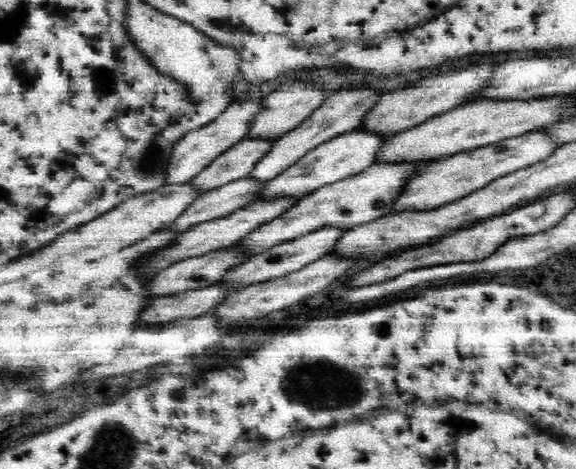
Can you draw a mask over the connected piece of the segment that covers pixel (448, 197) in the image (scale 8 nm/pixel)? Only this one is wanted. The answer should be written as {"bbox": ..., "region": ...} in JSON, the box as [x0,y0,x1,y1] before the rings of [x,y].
{"bbox":[393,131,557,212],"region":[[[532,131],[515,138],[494,142],[487,146],[463,151],[441,160],[433,161],[425,169],[415,172],[407,182],[403,192],[393,200],[395,212],[405,210],[435,209],[445,203],[453,202],[487,186],[493,180],[506,174],[538,164],[549,158],[557,148],[557,141],[549,133]]]}

